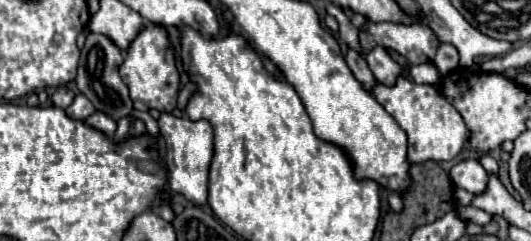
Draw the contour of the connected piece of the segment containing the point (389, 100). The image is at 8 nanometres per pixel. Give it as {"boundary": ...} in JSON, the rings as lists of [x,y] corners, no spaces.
{"boundary":[[[398,76],[396,86],[388,88],[384,84],[378,84],[374,88],[374,98],[378,104],[384,106],[384,110],[398,122],[398,126],[408,136],[408,162],[410,164],[422,164],[426,160],[444,162],[452,160],[460,154],[464,142],[466,142],[466,124],[460,112],[440,94],[436,86],[420,86],[412,80],[406,80],[404,76]]]}

